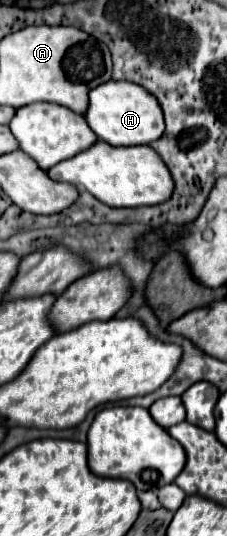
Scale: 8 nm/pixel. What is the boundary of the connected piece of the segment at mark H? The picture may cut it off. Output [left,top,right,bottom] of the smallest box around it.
[85,80,165,146]

